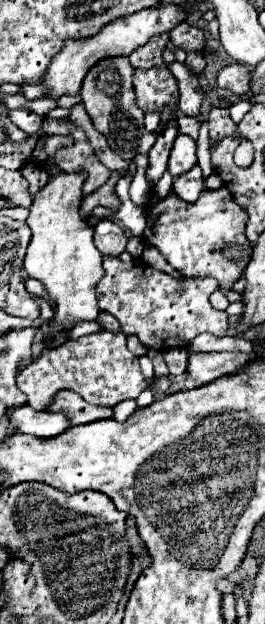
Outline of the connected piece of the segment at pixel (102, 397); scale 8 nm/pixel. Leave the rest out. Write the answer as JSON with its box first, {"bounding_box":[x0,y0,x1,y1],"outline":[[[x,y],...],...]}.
{"bounding_box":[16,330,166,410],"outline":[[[100,330],[78,340],[68,340],[54,350],[44,348],[42,354],[18,374],[16,384],[28,396],[32,410],[48,410],[60,390],[74,390],[92,404],[116,406],[122,400],[136,400],[146,388],[154,388],[156,394],[166,394],[156,382],[158,378],[144,378],[138,356],[126,348],[126,336],[122,332],[112,334]]]}

